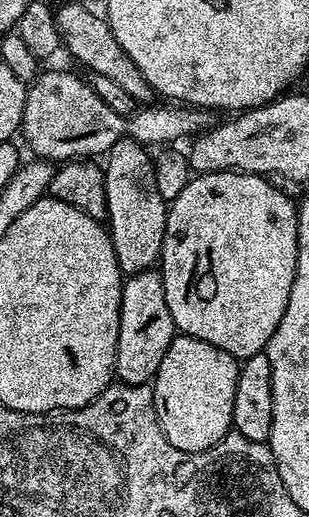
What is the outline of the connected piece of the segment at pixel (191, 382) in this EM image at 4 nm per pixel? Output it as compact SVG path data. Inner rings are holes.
M177 334L173 338L169 350L165 350L165 358L161 358L161 366L155 375L153 387L155 413L159 419L159 425L165 438L169 438L169 442L177 446L177 450L204 452L217 442L221 442L221 438L225 438L228 432L232 431L231 415L237 394L239 366L240 361L209 342L182 334Z

